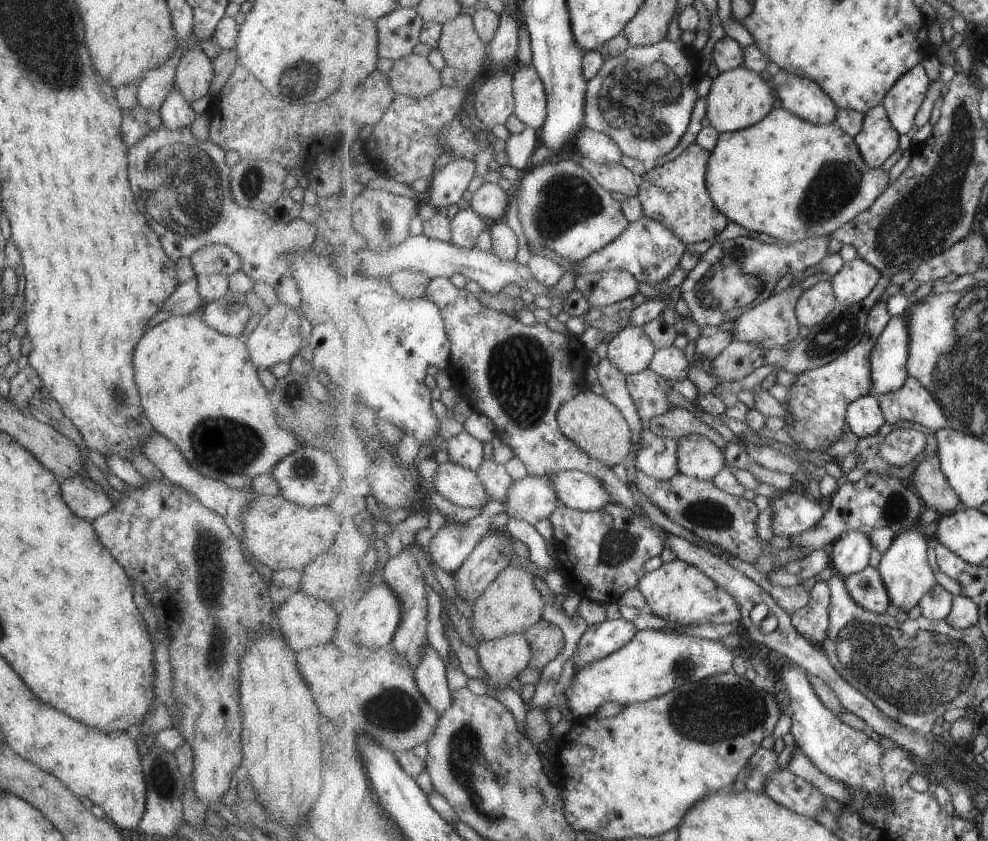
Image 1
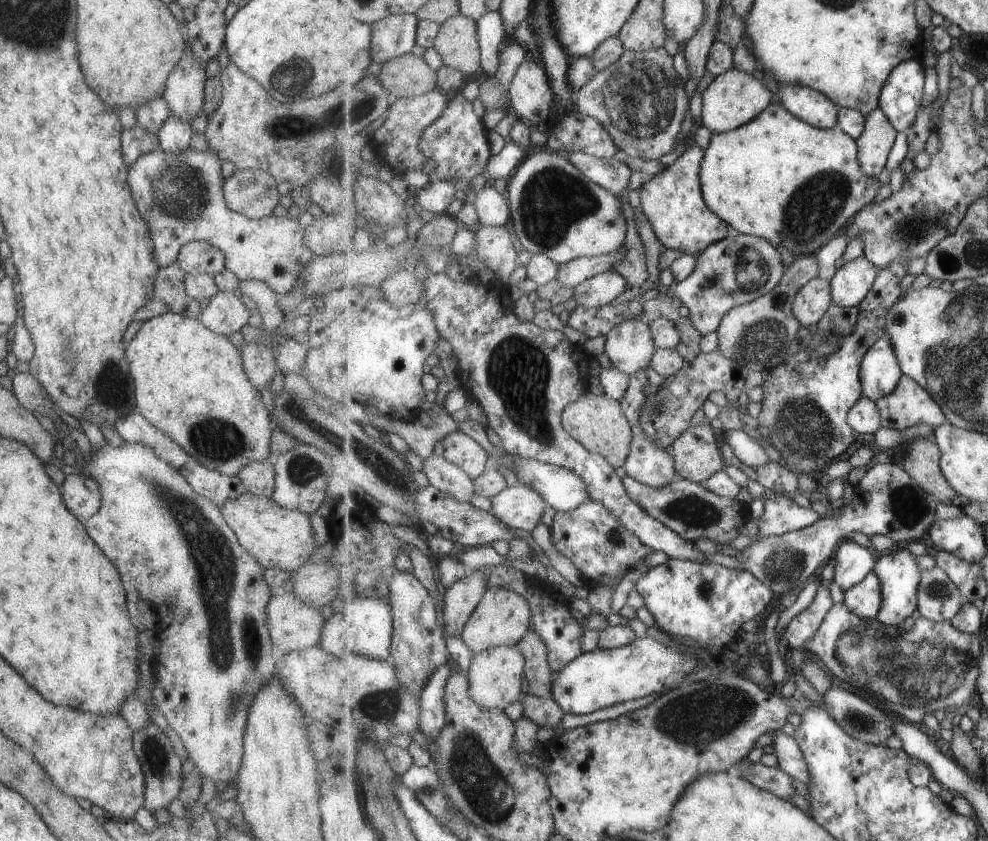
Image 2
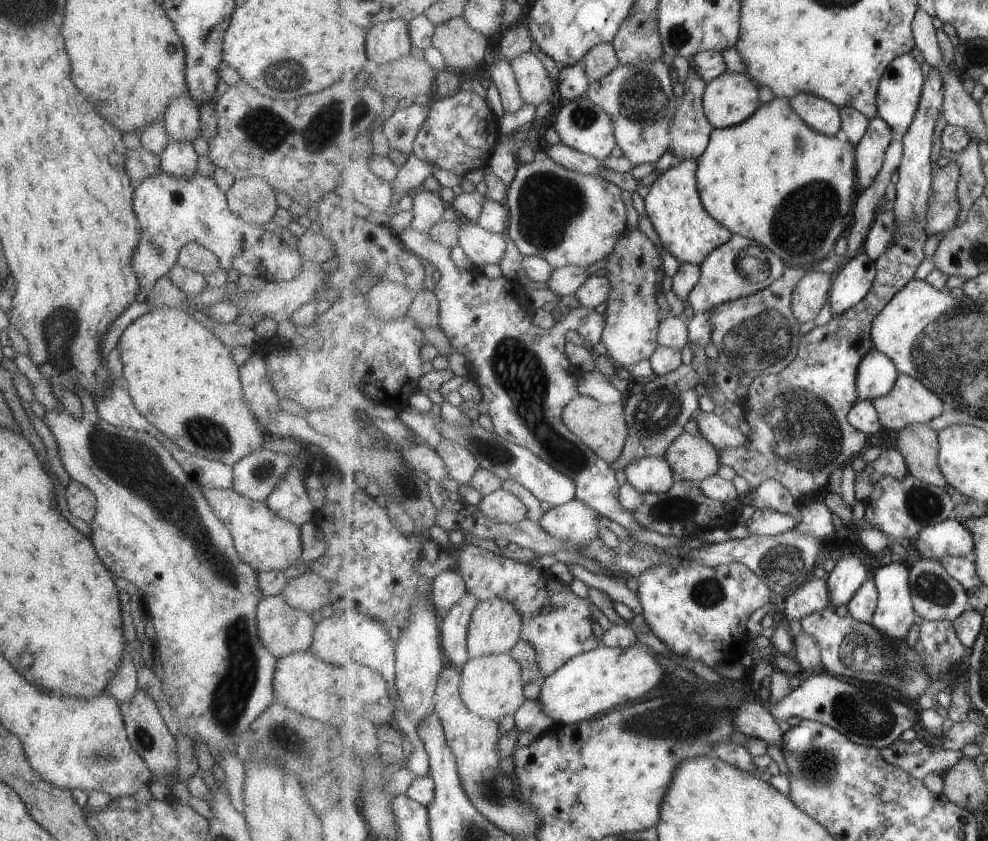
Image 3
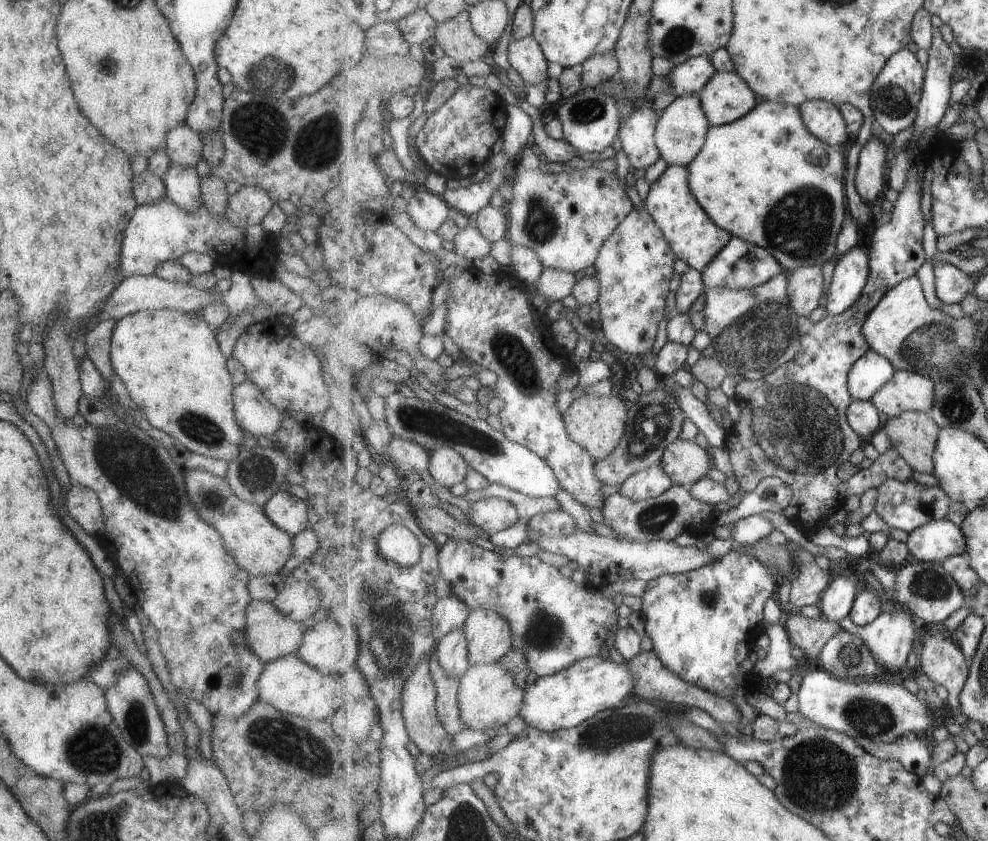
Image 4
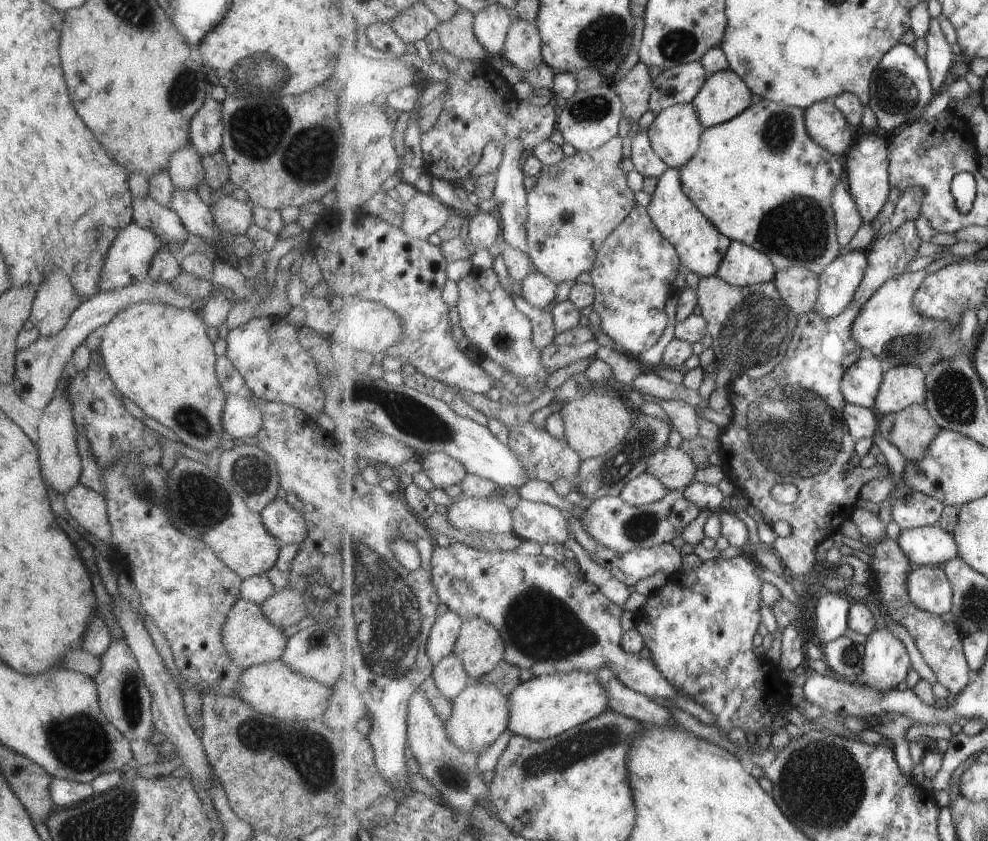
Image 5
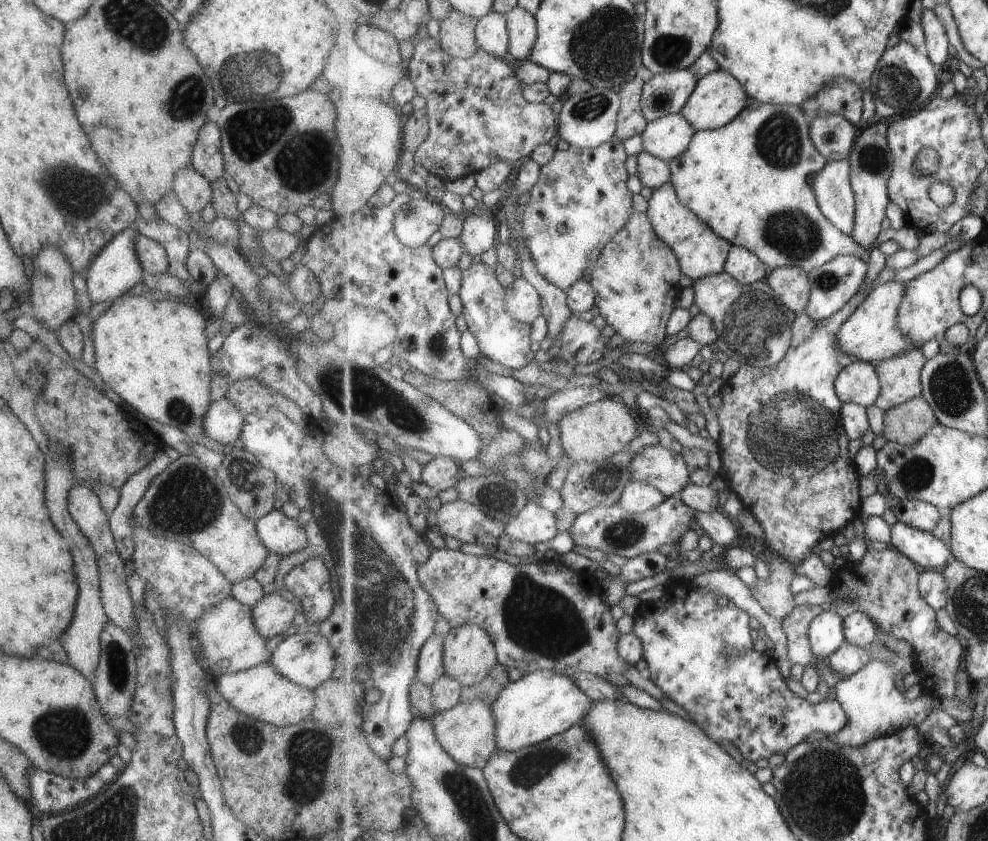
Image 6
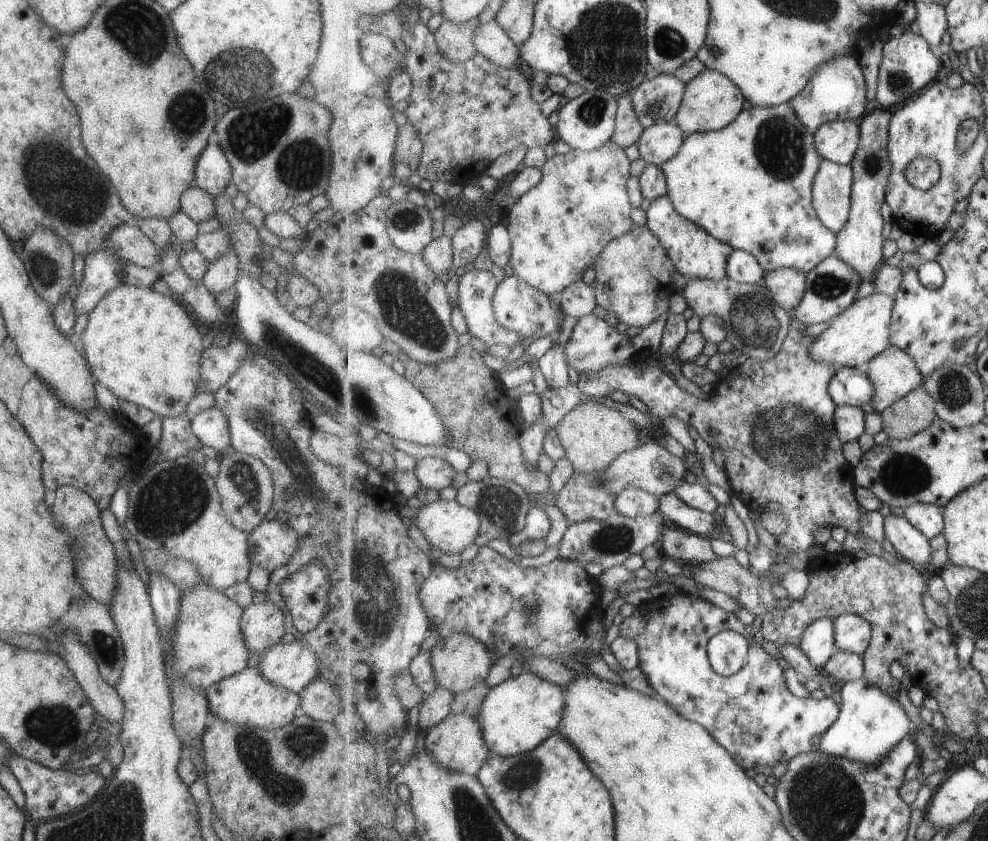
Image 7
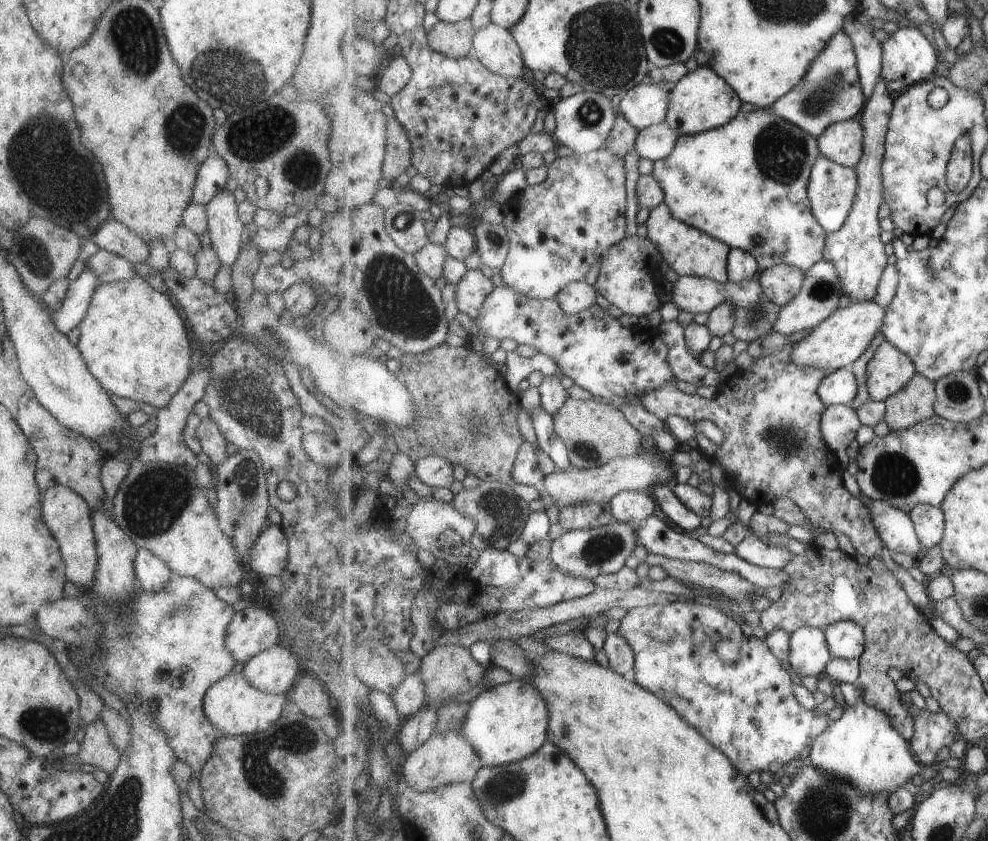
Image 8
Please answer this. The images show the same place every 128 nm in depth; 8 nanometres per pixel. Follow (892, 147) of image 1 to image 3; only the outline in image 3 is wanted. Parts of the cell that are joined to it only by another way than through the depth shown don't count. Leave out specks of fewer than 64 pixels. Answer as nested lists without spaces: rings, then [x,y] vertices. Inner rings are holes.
[[[883,118],[870,119],[870,125],[863,140],[856,145],[860,192],[873,186],[885,164],[887,150],[893,141],[893,129]]]

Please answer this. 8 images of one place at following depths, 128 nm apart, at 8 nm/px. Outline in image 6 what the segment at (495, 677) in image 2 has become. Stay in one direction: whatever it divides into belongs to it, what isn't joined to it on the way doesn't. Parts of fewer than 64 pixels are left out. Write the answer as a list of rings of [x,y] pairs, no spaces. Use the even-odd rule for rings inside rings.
[[[477,698],[477,700],[459,701],[457,706],[453,706],[447,712],[436,714],[432,719],[441,746],[446,748],[447,752],[463,766],[483,769],[498,749],[497,720],[495,720],[494,706],[489,704],[487,700]]]

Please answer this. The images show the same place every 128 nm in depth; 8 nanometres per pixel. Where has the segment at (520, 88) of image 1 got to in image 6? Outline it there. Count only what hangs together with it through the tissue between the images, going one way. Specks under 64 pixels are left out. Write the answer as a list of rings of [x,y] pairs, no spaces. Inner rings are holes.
[[[515,6],[507,16],[510,34],[509,53],[514,58],[526,61],[531,56],[533,44],[537,42],[538,24],[536,14],[521,6]]]

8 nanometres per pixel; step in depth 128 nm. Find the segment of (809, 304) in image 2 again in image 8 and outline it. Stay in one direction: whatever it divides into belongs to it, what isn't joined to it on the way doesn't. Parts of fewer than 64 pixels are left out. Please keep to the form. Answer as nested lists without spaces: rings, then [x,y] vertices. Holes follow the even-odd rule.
[[[783,263],[760,272],[758,277],[767,296],[783,307],[801,292],[806,274],[804,270]]]

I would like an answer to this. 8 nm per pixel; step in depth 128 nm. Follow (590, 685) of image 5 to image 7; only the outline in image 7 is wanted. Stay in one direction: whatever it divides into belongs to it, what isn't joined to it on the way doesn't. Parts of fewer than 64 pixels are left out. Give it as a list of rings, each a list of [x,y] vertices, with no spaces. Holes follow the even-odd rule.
[[[523,672],[492,687],[476,717],[483,728],[490,754],[509,758],[516,754],[531,753],[537,746],[541,746],[558,730],[566,708],[567,693],[562,686],[545,682],[537,674]]]

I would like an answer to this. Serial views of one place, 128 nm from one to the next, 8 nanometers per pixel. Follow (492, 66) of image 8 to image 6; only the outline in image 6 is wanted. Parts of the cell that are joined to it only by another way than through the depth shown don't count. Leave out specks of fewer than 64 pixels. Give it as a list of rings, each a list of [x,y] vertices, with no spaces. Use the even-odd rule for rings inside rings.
[[[491,11],[477,24],[476,35],[481,49],[503,58],[510,47],[510,34],[505,13]]]

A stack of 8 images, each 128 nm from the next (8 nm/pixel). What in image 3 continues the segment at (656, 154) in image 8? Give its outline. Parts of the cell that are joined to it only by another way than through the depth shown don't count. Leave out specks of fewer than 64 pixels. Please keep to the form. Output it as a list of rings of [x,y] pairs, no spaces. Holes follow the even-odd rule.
[[[689,68],[673,124],[670,151],[682,160],[697,160],[706,150],[714,126],[704,110],[705,82],[697,68]]]

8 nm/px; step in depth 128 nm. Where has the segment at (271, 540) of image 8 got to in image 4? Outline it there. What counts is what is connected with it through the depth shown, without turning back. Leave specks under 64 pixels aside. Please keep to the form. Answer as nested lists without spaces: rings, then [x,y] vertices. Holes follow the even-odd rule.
[[[286,486],[274,493],[262,507],[267,519],[281,531],[294,536],[308,527],[307,504],[293,498]]]

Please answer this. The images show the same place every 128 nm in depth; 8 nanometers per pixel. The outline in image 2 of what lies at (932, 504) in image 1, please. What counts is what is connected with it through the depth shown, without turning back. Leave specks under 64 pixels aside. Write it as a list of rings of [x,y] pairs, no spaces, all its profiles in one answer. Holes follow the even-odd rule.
[[[917,437],[909,444],[909,454],[901,465],[929,494],[949,504],[959,493],[943,474],[941,460],[942,450],[935,439]]]

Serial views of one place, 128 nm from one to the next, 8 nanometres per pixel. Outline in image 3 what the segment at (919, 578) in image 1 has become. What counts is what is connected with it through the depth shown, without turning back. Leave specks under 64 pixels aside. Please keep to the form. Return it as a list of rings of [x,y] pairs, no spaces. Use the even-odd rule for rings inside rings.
[[[904,562],[889,563],[875,572],[880,599],[871,624],[893,642],[905,642],[917,616],[909,568]]]

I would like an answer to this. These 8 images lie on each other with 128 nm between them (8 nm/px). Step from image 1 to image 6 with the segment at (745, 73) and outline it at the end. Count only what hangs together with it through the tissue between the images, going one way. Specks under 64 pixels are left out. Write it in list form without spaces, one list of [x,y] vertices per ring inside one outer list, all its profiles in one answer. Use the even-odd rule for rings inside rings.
[[[723,69],[713,70],[699,79],[695,92],[683,106],[681,114],[693,124],[695,130],[715,130],[735,120],[746,109],[749,97],[743,83],[734,74]]]

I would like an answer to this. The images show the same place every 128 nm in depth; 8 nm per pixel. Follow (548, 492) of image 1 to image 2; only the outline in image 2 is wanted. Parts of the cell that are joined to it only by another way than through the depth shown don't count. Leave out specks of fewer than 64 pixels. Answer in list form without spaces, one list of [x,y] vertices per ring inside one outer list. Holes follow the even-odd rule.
[[[517,481],[503,489],[493,499],[491,512],[510,527],[531,532],[549,510],[538,490]]]

